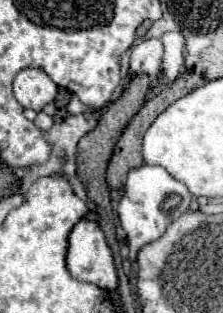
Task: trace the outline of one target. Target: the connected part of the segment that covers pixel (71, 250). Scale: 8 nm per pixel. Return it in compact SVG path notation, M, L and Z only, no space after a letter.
M80 220L70 232L66 264L74 278L114 290L118 284L114 256L102 228L96 222Z

